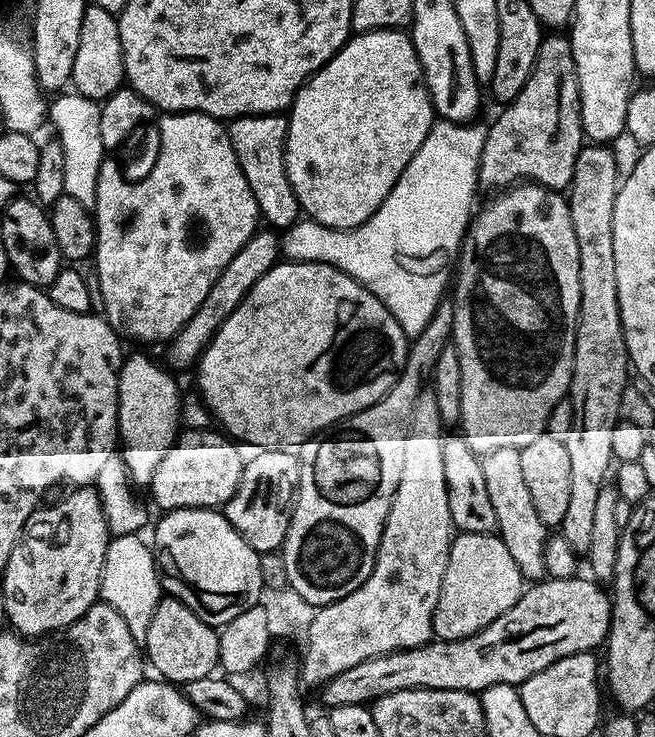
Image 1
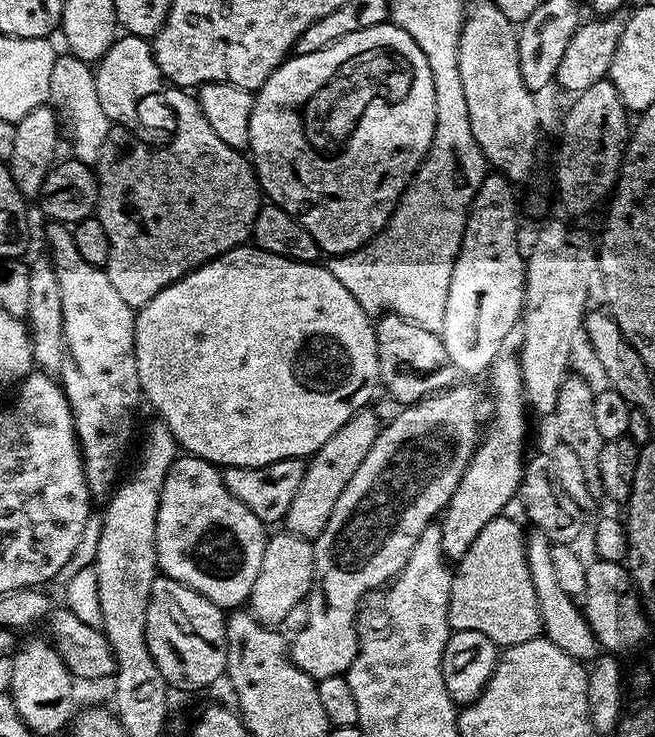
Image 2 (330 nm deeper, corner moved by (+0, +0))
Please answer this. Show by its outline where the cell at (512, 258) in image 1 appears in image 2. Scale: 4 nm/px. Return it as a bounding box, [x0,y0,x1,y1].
[438,354,528,562]

